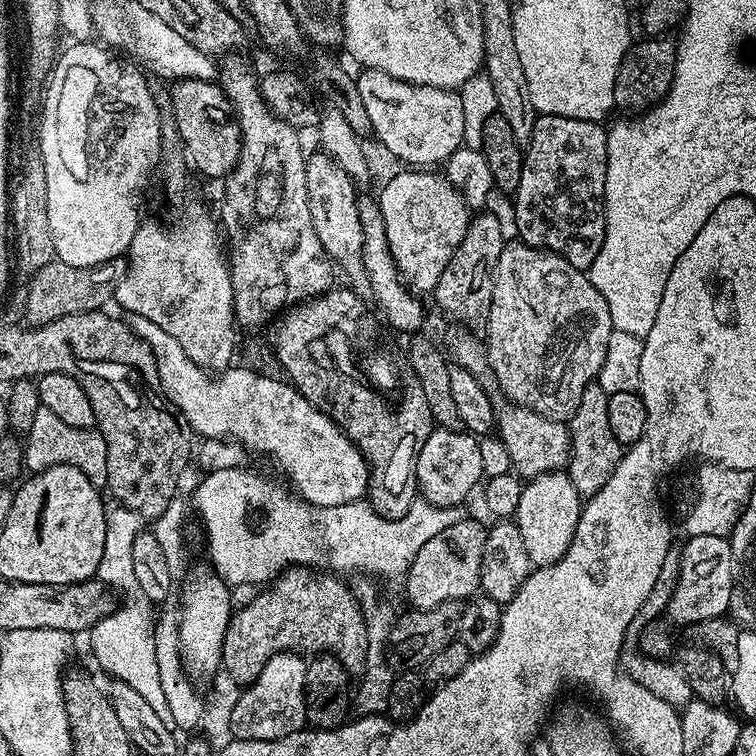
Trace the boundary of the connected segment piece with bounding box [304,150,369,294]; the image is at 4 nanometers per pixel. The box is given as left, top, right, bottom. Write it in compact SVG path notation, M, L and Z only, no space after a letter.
M323 150L307 157L306 194L310 202L310 218L314 222L314 230L318 234L318 242L326 250L328 259L337 269L344 271L347 287L364 294L369 291L368 275L364 269L364 228L360 222L358 195L352 186L353 181L348 173L340 169L339 164Z

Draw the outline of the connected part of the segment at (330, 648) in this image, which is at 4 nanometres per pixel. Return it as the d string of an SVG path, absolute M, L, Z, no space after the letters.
M293 566L284 569L275 580L271 581L244 609L233 611L232 619L224 635L222 650L222 668L241 686L253 684L262 674L262 668L274 658L276 652L294 652L297 654L327 654L338 658L349 674L360 674L366 666L368 639L364 612L360 601L351 587L343 584L339 575L327 570L301 568Z

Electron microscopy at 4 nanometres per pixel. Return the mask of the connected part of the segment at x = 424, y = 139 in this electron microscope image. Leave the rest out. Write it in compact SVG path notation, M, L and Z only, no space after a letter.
M373 68L363 69L355 79L362 104L373 123L375 139L384 143L390 155L405 160L408 163L405 165L443 165L464 144L464 119L459 91L407 84Z

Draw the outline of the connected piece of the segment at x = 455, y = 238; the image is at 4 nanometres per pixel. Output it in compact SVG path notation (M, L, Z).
M404 171L408 172L390 177L378 195L384 237L401 277L417 293L432 294L438 286L438 278L442 278L442 270L446 270L446 262L450 262L466 234L470 209L460 191L439 171Z

